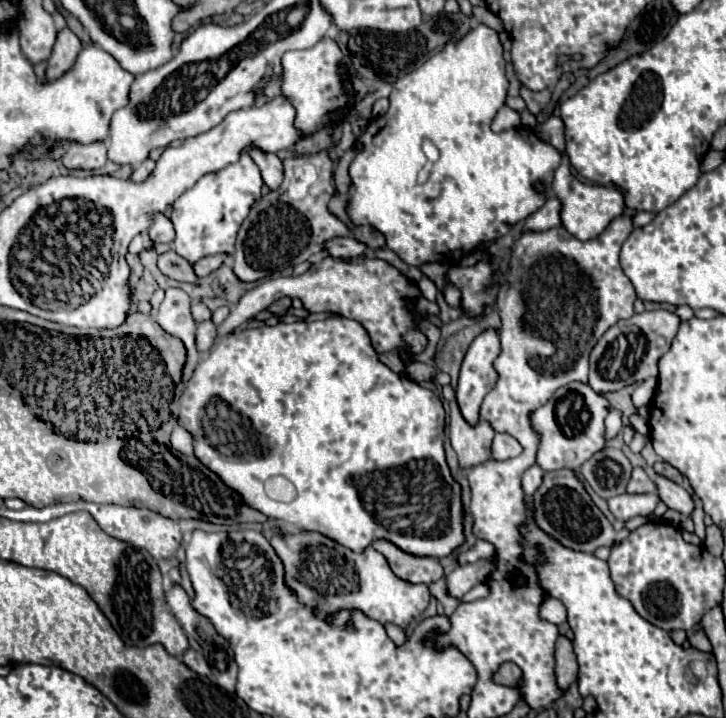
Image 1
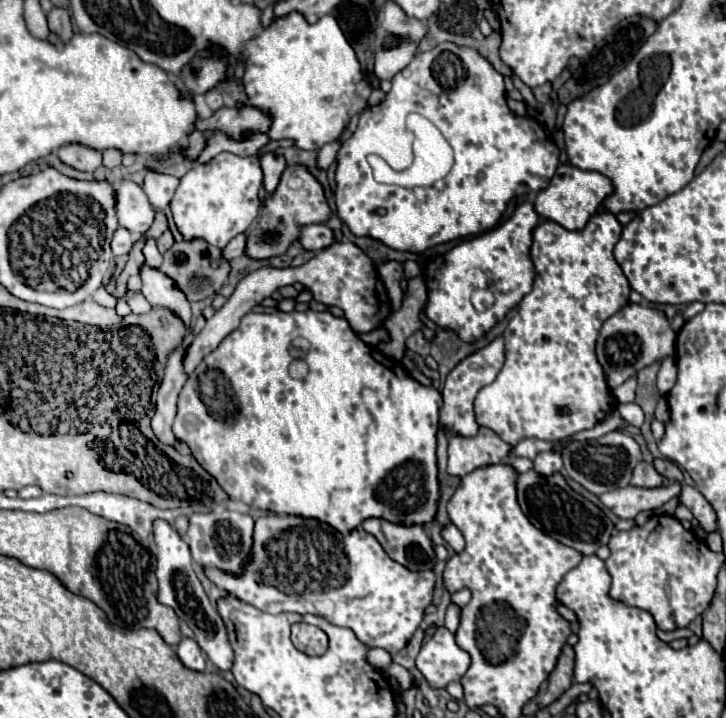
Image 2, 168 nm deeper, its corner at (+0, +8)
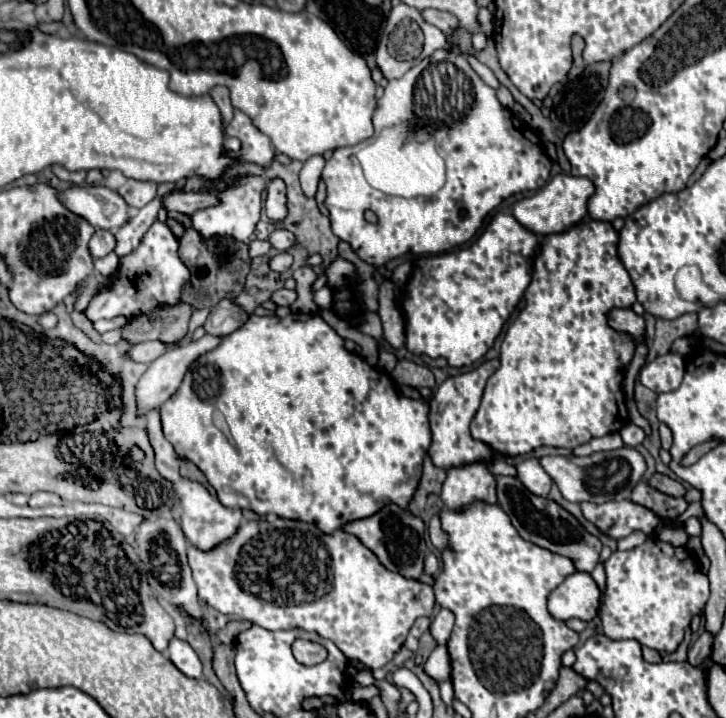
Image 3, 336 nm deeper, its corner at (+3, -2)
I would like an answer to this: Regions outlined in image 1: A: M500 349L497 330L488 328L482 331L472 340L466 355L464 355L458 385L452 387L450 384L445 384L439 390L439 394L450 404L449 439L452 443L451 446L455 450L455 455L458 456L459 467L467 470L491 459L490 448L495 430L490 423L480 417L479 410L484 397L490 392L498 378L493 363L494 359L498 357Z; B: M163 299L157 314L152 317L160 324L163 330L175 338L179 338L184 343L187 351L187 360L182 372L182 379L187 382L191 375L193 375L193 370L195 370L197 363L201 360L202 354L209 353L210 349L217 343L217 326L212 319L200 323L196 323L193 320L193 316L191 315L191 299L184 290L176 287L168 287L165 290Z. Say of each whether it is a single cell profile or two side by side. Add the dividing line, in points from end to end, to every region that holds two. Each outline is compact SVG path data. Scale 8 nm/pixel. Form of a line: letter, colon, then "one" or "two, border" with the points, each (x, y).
A: two, border (455, 387), (455, 397), (461, 415), (468, 423), (472, 424), (480, 417)
B: two, border (197, 323), (194, 330), (194, 344), (201, 354)

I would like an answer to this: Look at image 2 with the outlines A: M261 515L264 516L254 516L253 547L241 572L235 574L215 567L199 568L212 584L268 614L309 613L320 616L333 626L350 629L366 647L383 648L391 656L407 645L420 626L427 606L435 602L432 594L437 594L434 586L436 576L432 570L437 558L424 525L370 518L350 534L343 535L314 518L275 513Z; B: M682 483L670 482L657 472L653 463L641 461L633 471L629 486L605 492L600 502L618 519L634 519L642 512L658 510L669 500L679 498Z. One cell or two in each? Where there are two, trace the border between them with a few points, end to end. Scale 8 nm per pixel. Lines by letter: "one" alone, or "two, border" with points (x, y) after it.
A: two, border (360, 527), (368, 531), (381, 547), (399, 563), (412, 570), (431, 570)
B: two, border (670, 482), (665, 486), (658, 487), (630, 485)

